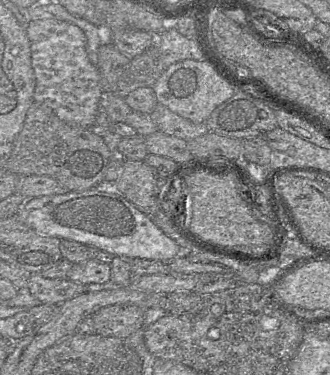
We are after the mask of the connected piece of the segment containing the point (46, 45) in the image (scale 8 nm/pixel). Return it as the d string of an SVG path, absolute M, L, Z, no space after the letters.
M56 19L32 20L26 27L35 74L34 103L46 104L63 121L94 128L104 91L100 73L87 53L86 36L76 25Z

